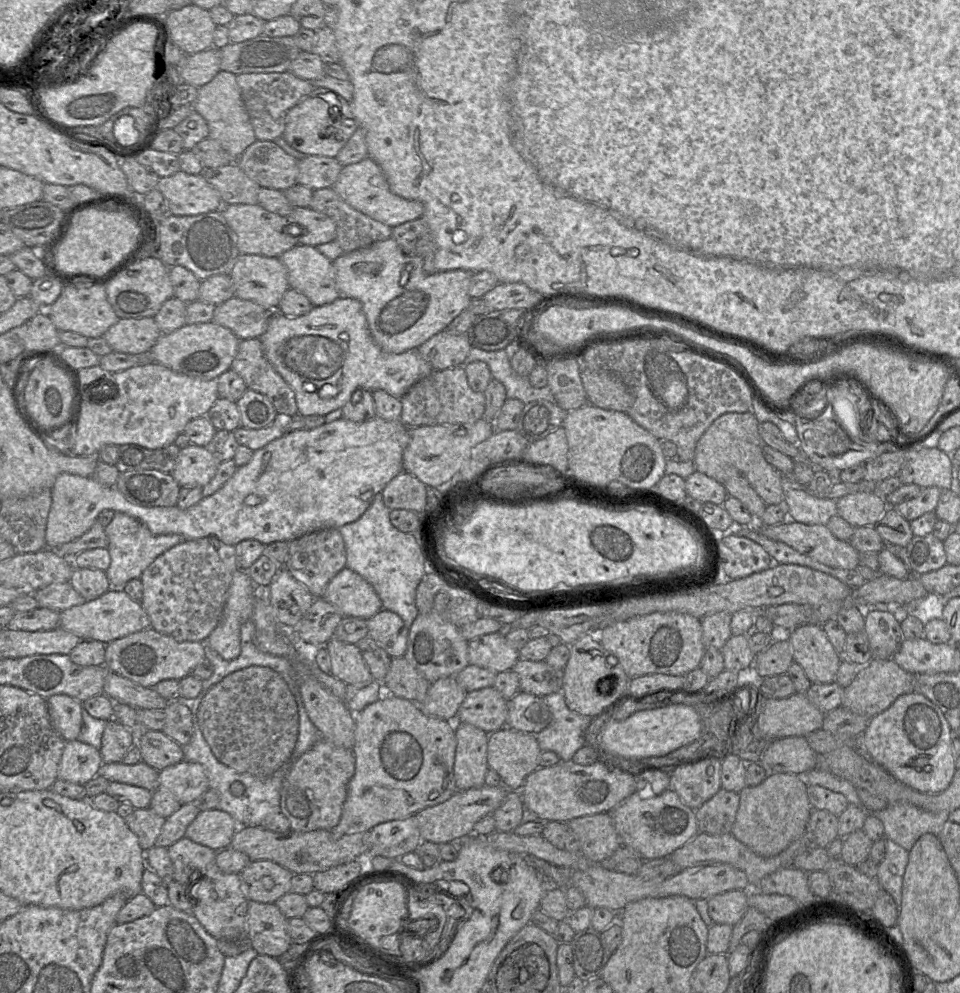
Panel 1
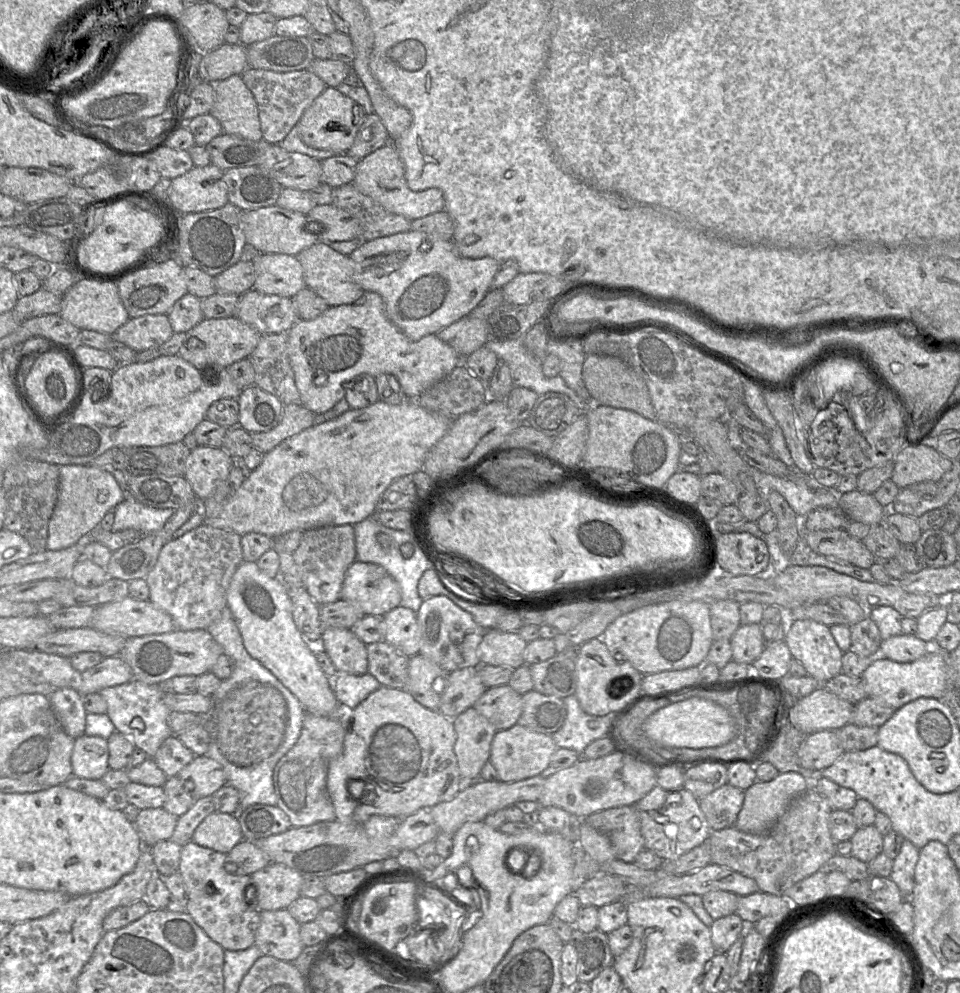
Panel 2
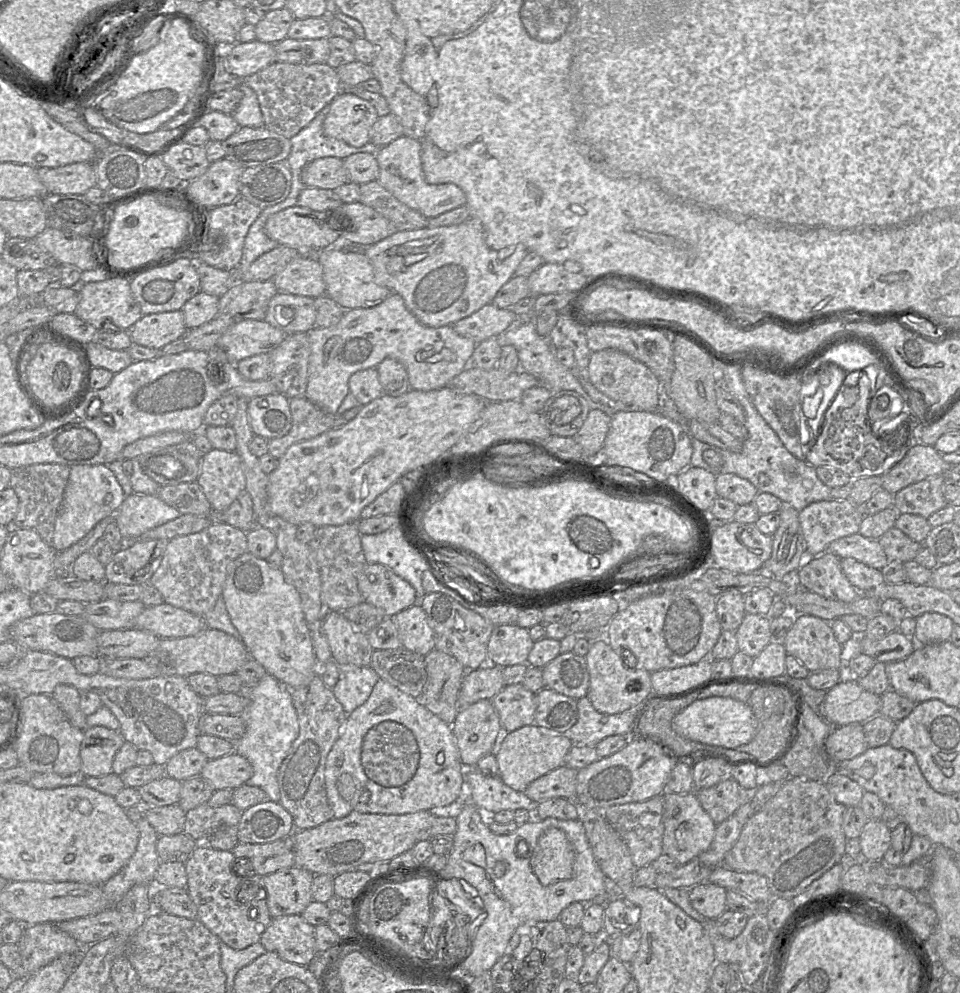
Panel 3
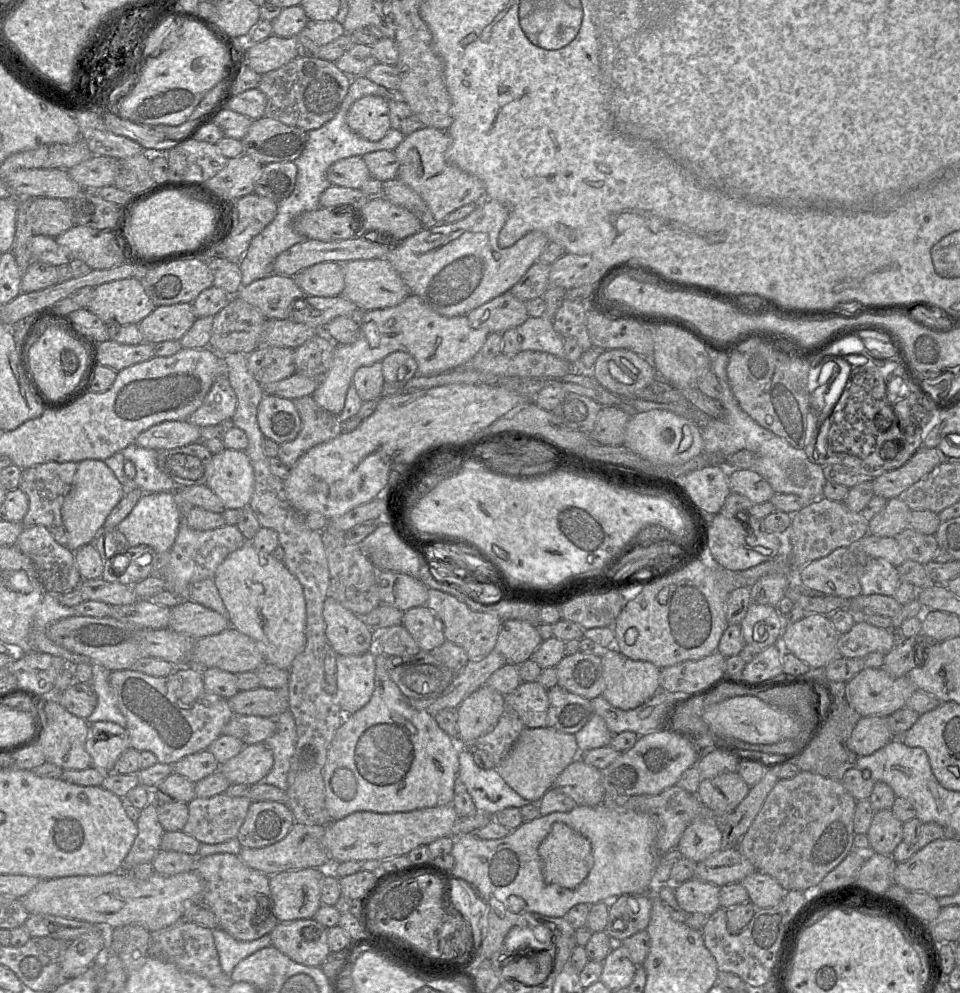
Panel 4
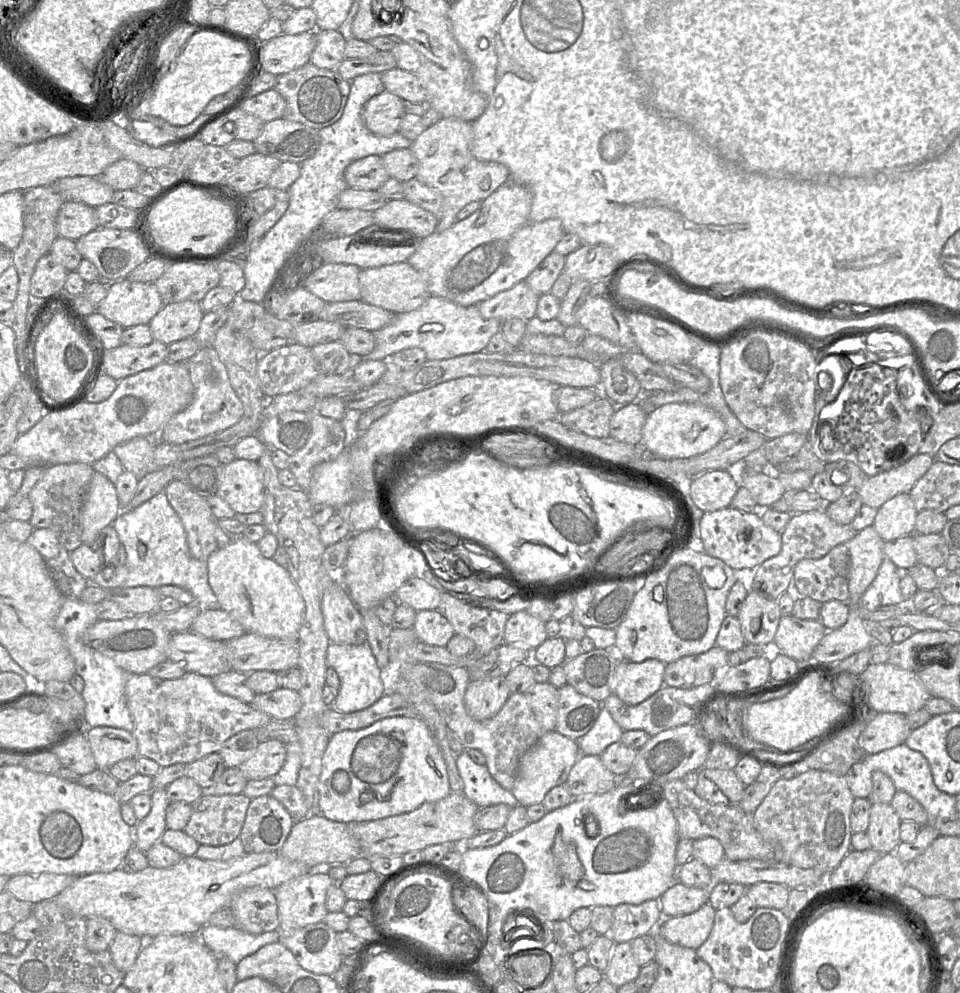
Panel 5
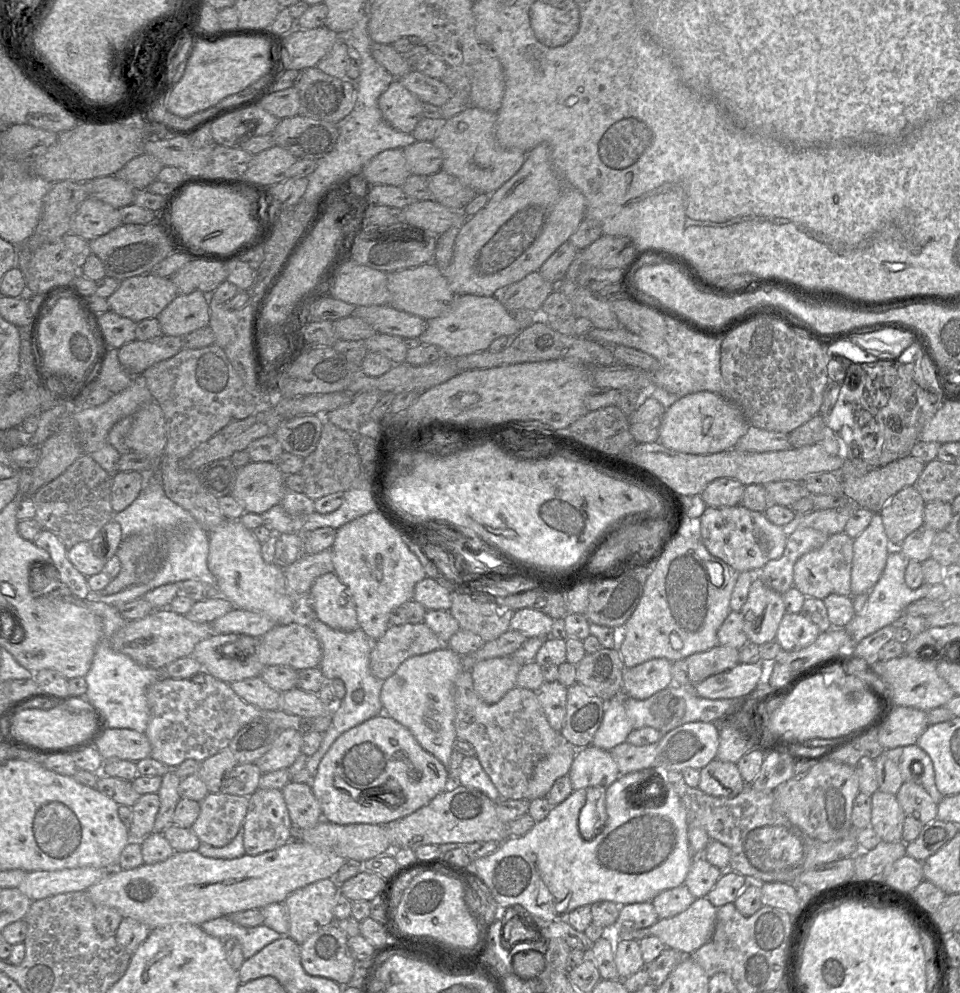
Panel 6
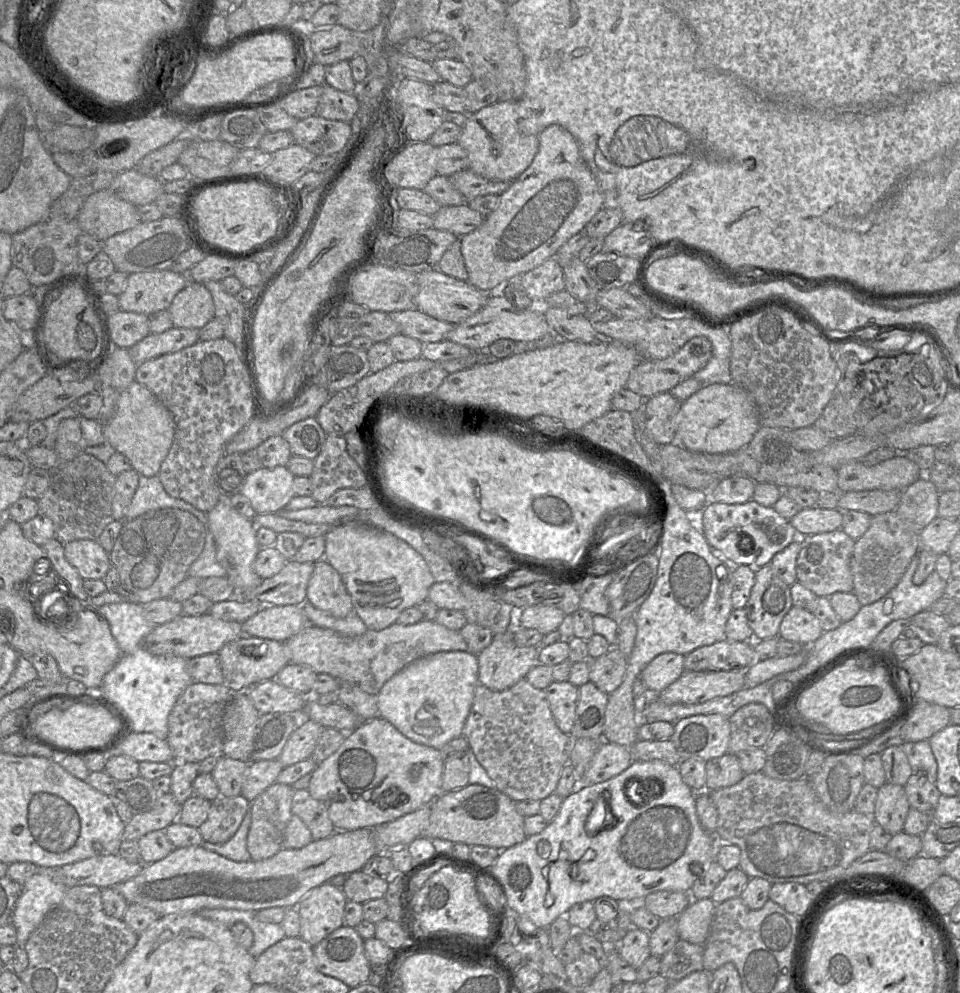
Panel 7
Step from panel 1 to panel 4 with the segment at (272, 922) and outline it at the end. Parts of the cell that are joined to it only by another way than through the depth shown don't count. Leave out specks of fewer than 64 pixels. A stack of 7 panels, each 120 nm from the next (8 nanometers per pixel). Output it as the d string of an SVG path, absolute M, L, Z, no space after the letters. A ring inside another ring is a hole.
M314 918L278 922L269 935L272 946L304 966L319 967L330 953L327 928Z

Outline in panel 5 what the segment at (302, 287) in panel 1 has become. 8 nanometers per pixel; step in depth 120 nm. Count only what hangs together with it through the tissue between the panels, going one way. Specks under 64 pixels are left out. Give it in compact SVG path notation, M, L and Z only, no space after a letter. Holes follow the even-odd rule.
M407 261L376 268L361 269L359 274L361 300L395 314L402 314L421 307L430 296L421 274Z

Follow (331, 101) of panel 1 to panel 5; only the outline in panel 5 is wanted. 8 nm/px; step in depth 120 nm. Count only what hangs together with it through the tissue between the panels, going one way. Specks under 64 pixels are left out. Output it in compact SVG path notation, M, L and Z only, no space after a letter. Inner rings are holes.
M384 90L364 104L362 121L372 133L387 136L399 131L404 114L403 99Z

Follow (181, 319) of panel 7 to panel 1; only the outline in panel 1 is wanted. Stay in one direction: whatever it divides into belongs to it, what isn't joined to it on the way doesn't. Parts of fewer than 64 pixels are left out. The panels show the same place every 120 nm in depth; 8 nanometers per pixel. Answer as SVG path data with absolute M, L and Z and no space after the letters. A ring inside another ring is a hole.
M153 317L120 318L104 334L112 351L139 355L151 350L161 337Z

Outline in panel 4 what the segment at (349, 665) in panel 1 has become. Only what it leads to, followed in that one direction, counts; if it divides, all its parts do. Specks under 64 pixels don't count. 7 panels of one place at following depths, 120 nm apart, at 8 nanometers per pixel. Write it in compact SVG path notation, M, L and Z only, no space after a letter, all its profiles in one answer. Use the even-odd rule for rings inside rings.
M332 597L323 606L325 635L336 655L361 656L375 649L375 633L360 616L344 608Z

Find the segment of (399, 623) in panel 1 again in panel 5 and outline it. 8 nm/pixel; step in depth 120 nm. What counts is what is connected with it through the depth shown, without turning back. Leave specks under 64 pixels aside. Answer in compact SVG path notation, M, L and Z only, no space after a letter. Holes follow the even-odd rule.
M437 610L417 611L412 628L420 641L433 646L444 647L455 635L452 624Z

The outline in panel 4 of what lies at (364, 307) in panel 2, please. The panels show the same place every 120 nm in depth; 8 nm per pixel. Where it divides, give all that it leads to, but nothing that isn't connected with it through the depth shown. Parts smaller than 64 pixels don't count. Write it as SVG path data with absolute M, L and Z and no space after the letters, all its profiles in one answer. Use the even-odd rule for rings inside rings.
M412 294L394 307L364 311L355 318L360 326L357 340L350 345L335 345L332 366L311 395L320 407L334 415L343 410L347 390L358 368L382 362L392 352L402 351L416 360L416 375L435 376L468 363L491 333L487 328L472 328L466 315L442 316Z

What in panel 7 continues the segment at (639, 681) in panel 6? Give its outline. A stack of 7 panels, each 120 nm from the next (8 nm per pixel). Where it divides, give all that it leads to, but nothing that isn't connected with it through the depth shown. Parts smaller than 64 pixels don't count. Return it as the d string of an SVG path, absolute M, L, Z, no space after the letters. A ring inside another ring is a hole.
M665 652L645 665L639 677L651 695L658 695L685 672L684 659L685 655Z

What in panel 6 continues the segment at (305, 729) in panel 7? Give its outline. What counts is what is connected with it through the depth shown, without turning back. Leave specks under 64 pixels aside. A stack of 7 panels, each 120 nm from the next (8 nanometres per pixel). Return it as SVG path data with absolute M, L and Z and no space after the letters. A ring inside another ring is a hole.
M295 729L280 730L271 748L255 761L262 773L288 769L301 752L303 734Z

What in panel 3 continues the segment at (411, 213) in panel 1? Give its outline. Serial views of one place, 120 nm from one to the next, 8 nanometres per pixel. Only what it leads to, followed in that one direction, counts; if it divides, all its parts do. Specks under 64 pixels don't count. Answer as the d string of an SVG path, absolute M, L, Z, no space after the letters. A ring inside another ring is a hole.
M401 136L381 147L376 153L379 165L378 181L396 199L428 219L437 217L457 207L466 205L464 191L453 183L429 184L425 180L421 161L421 142L408 136Z

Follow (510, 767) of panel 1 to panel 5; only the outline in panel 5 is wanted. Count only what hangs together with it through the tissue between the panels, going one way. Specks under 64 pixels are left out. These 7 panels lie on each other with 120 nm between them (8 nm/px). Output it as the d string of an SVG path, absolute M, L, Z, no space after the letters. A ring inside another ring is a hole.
M556 730L545 732L519 761L511 790L519 805L528 807L532 804L542 803L548 791L566 782L570 770L581 754L576 740L564 736Z

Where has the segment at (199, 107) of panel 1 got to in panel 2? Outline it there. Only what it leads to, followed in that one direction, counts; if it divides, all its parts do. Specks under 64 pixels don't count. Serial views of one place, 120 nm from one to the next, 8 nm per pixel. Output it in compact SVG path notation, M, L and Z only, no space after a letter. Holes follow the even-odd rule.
M241 74L210 83L215 89L215 101L209 113L219 120L223 132L252 141L261 140L257 103Z

